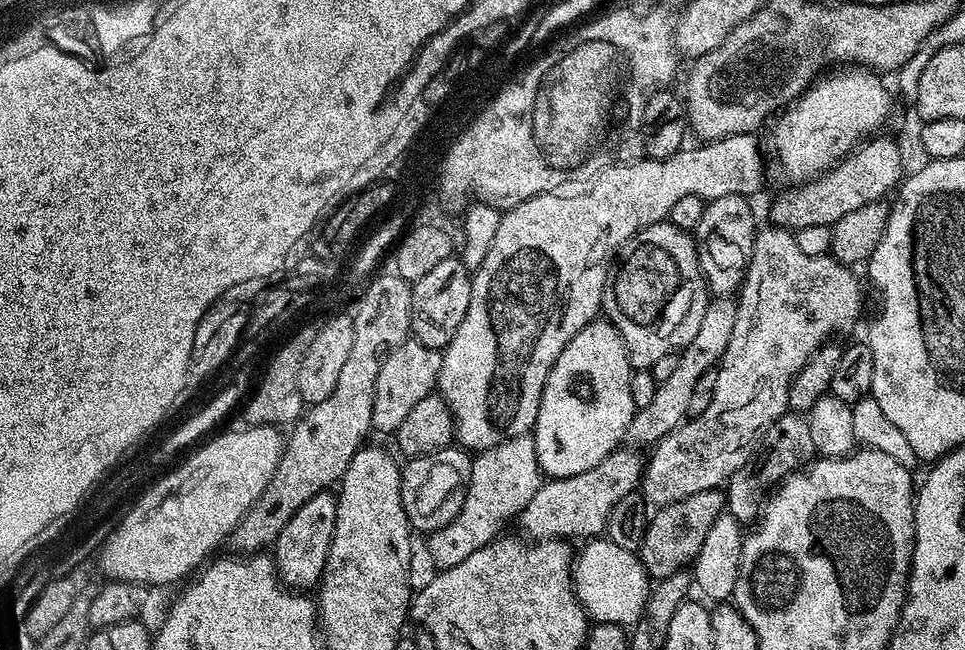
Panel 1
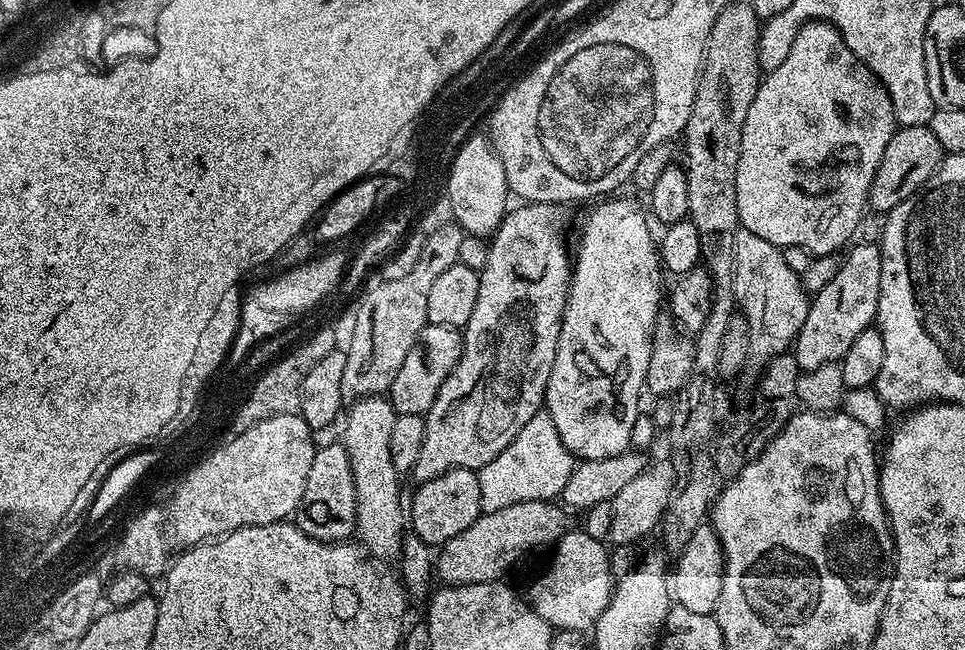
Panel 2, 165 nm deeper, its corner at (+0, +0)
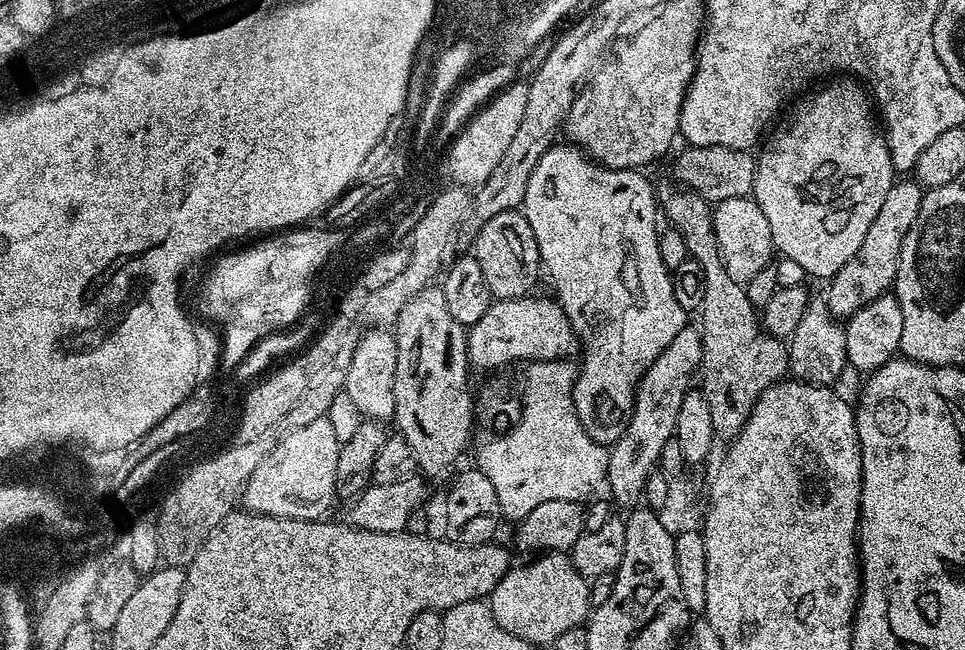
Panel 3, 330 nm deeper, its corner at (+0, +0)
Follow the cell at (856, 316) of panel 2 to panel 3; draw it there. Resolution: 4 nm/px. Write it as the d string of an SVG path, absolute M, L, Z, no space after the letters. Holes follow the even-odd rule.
M900 178L895 181L874 217L870 230L866 230L866 238L862 246L858 246L858 254L838 270L838 274L827 281L826 299L833 315L837 318L852 316L862 306L874 302L874 298L885 295L895 285L898 274L898 258L902 254L902 242L914 226L918 218L918 210L924 201L925 189L915 179Z

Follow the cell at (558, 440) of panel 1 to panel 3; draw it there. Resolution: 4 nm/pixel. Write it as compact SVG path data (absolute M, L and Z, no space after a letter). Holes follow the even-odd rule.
M571 142L563 143L553 143L552 147L547 148L542 154L538 166L534 166L534 174L530 174L530 183L526 185L526 198L522 205L522 213L534 232L534 238L537 239L543 271L552 275L552 284L556 287L556 292L554 291L555 299L560 301L562 310L570 318L570 324L574 326L576 331L579 351L582 353L578 360L576 381L572 387L572 405L576 411L576 416L582 422L586 434L590 434L590 438L594 438L594 442L611 446L615 444L618 438L622 438L622 434L630 422L632 402L636 398L636 385L644 376L644 371L654 363L658 358L658 354L662 354L662 350L666 350L666 346L670 342L674 342L676 335L689 323L690 316L682 306L678 306L678 298L674 298L672 272L662 262L660 232L658 227L656 228L658 192L654 184L652 188L651 182L643 176L645 174L643 171L630 168L617 168L615 170L606 168L603 164L585 155L575 144Z

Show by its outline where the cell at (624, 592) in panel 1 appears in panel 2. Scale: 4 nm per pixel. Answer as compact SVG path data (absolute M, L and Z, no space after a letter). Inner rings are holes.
M569 530L556 541L552 561L541 580L526 591L526 599L534 611L553 629L578 630L587 633L606 610L612 597L614 579L608 565L609 549L605 541L595 540L583 530Z

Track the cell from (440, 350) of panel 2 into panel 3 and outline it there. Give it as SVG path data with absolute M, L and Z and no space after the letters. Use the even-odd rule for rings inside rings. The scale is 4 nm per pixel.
M529 294L514 300L493 299L492 305L467 329L468 333L468 364L476 368L500 368L503 364L512 364L515 360L535 362L537 360L563 360L577 355L578 341L574 326L566 316L560 301L548 296Z

